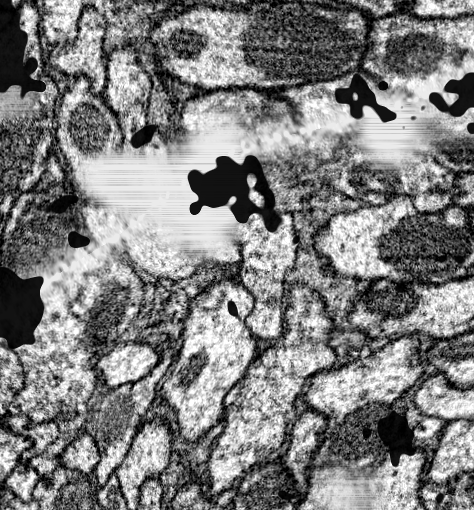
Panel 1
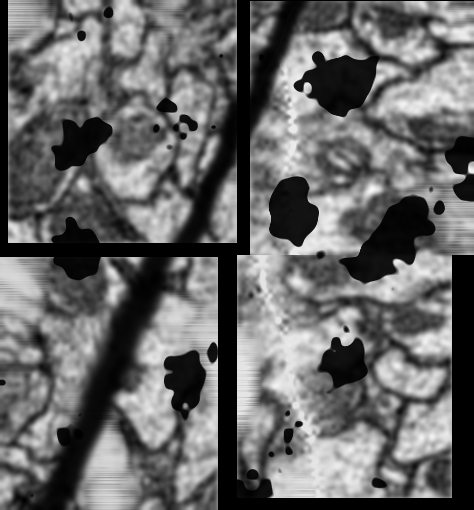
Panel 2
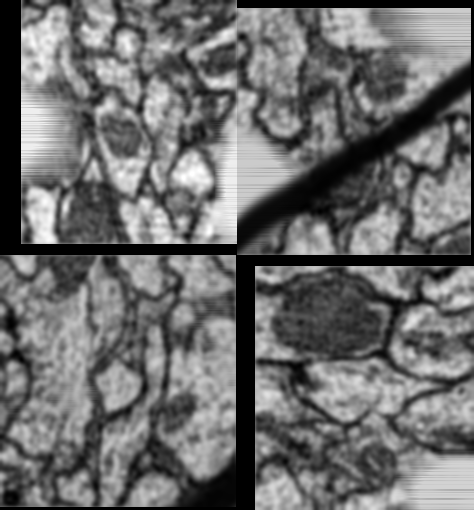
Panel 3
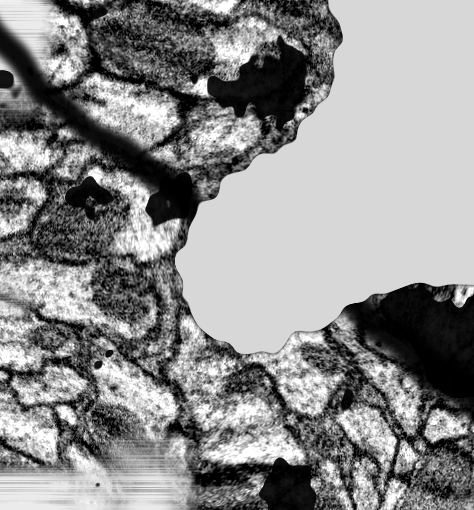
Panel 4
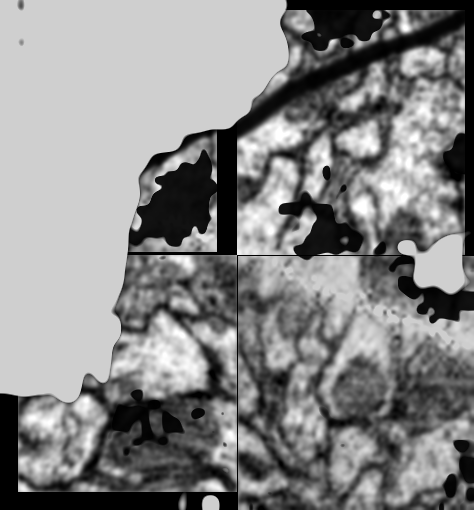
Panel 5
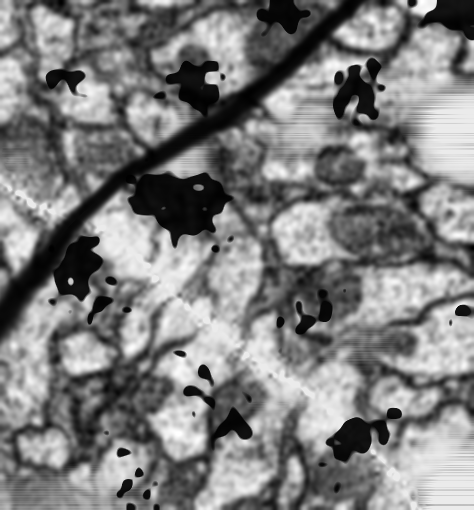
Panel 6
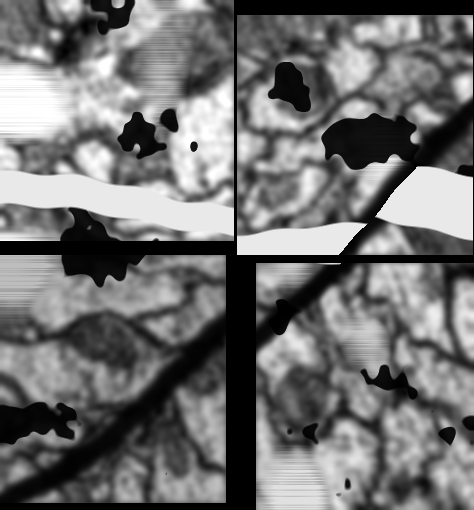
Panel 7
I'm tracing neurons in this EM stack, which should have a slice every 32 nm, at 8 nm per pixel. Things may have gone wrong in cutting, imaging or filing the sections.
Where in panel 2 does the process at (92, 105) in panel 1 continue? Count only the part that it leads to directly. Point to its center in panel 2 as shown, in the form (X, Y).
(135, 144)

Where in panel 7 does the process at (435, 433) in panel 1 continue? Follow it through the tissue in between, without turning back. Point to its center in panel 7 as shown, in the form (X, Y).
(100, 493)

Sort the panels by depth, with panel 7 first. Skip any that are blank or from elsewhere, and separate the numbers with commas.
7, 6, 5, 4, 3, 2, 1

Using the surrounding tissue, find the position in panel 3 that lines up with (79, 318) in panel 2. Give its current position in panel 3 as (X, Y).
(59, 296)

